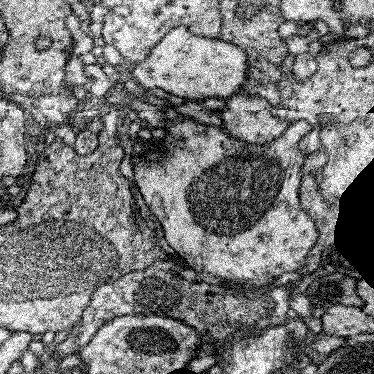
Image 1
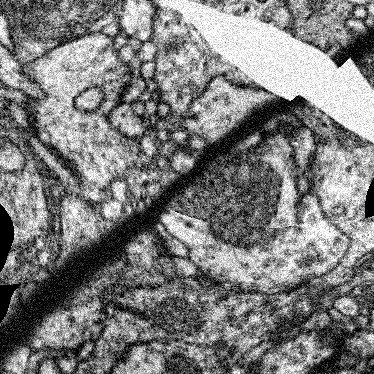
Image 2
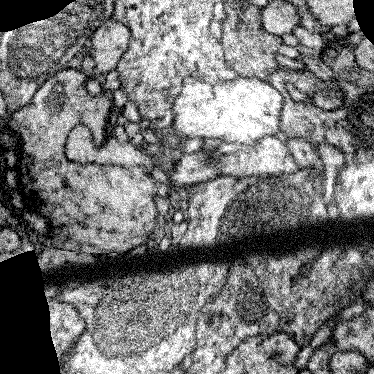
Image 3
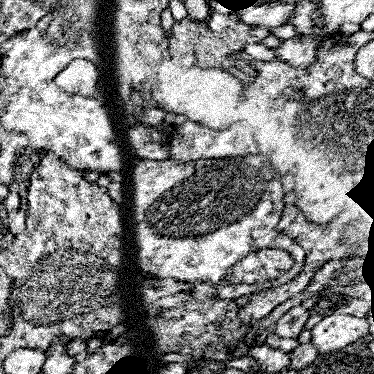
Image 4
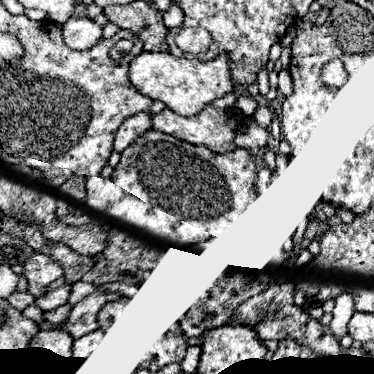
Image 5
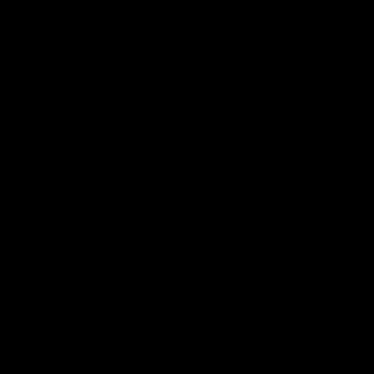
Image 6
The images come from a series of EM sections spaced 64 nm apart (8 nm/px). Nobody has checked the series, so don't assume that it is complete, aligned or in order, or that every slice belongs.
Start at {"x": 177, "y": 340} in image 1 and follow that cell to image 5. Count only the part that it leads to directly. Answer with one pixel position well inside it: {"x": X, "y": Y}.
{"x": 226, "y": 356}

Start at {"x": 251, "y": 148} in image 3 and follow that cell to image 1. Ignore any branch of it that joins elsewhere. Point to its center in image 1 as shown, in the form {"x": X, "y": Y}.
{"x": 261, "y": 126}

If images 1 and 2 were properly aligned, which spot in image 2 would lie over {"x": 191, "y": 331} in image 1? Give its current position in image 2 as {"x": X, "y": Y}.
{"x": 217, "y": 352}

